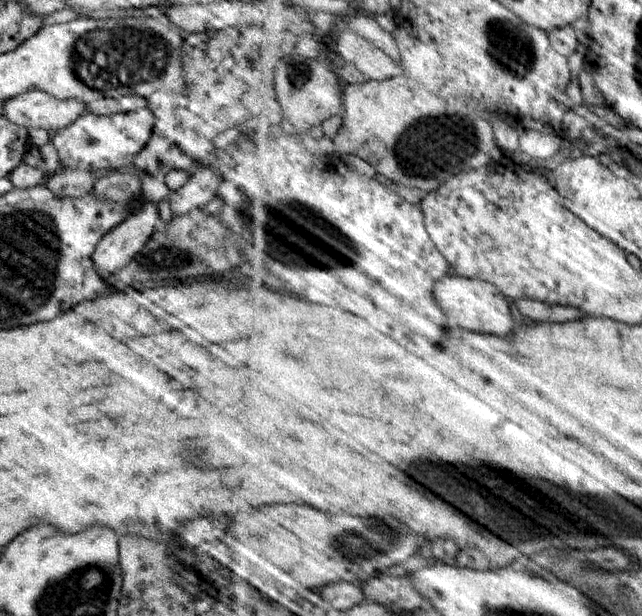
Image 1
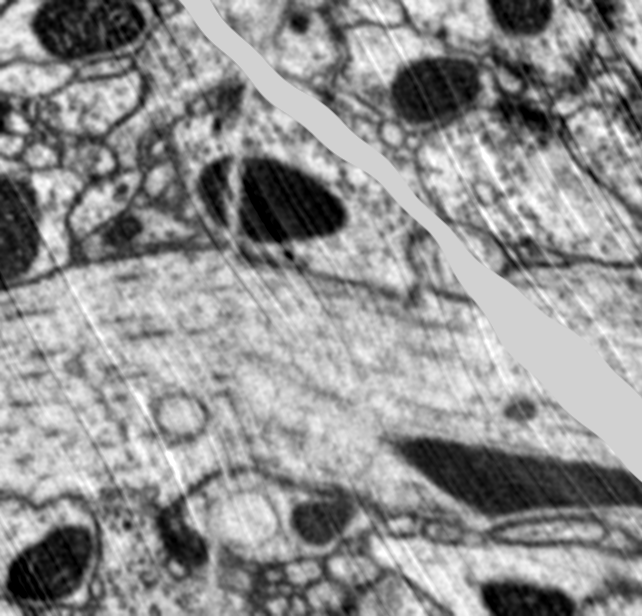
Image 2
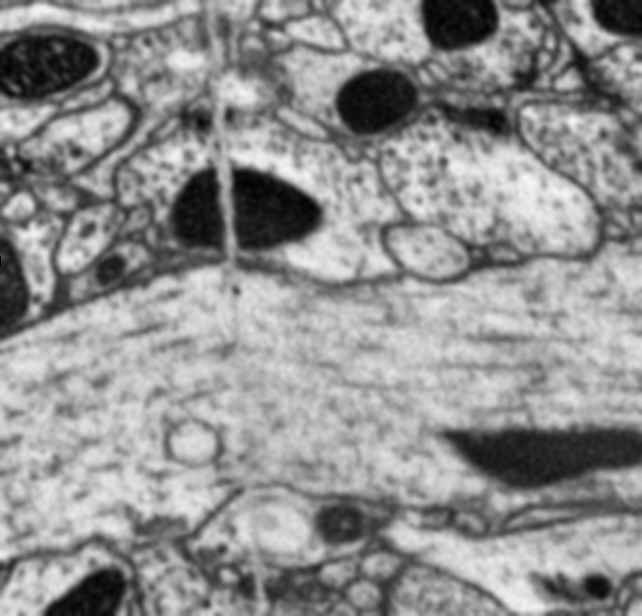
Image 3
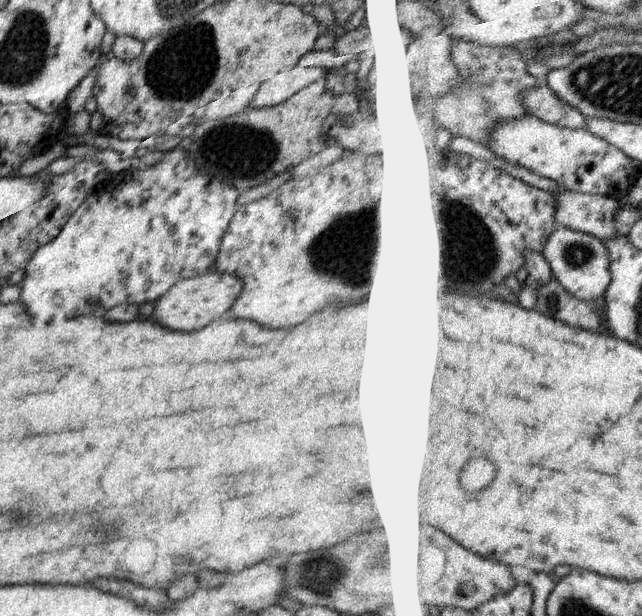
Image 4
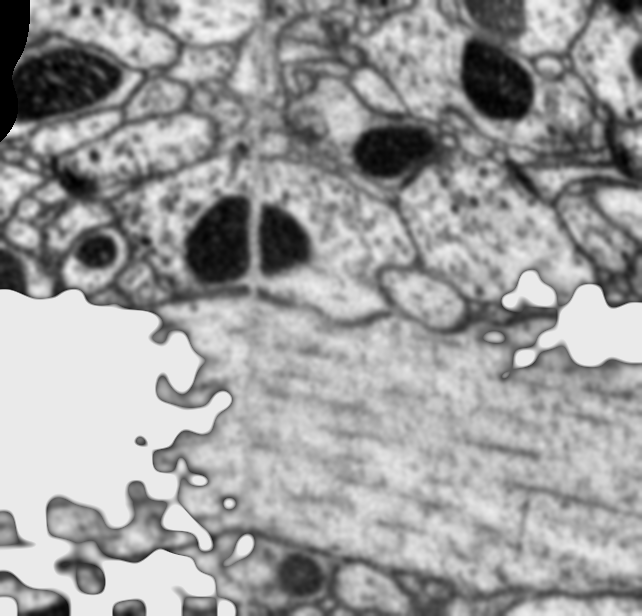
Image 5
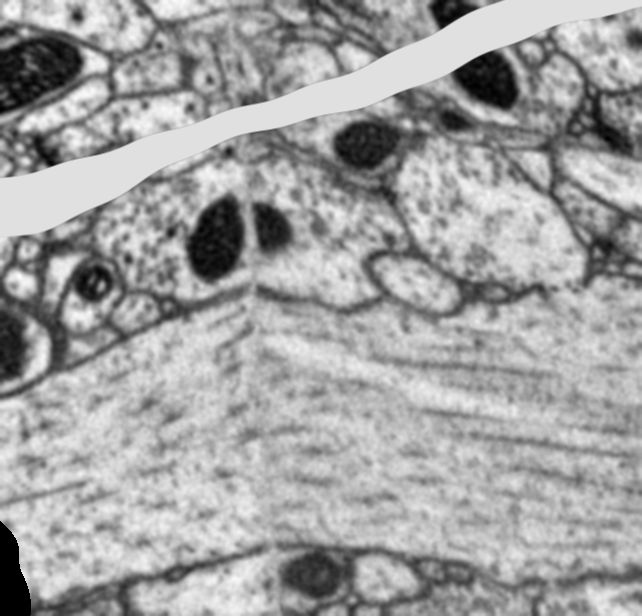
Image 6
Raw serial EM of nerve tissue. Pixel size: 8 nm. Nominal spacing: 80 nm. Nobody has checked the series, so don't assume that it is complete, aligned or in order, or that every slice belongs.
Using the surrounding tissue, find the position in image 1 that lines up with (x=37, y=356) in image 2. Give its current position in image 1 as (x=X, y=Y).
(x=56, y=391)

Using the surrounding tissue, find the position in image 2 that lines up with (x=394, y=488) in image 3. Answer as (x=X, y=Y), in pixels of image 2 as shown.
(x=364, y=494)

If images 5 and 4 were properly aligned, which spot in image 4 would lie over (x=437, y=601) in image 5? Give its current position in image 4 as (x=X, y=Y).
(x=191, y=600)

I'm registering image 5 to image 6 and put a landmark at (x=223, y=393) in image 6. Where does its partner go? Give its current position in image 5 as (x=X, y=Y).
(x=210, y=386)

